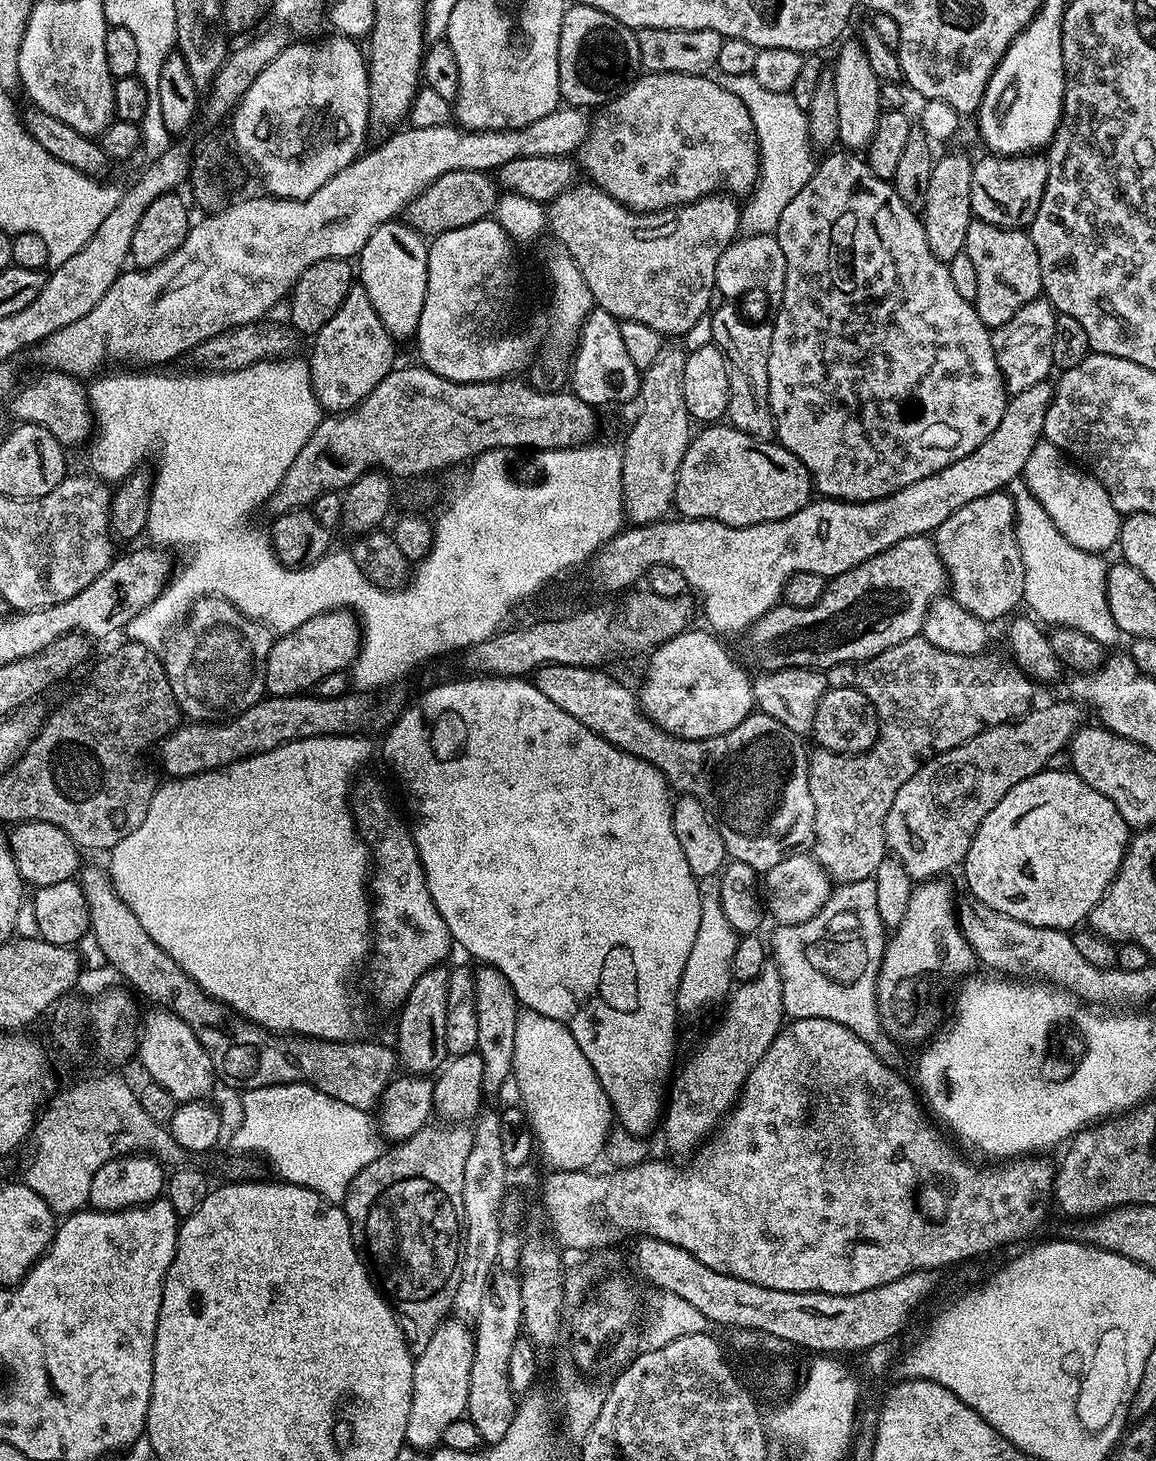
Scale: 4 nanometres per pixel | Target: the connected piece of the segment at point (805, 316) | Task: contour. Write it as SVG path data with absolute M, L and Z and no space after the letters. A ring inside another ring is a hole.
M852 150L836 151L829 151L825 155L829 156L817 163L816 173L810 178L810 182L806 182L806 186L802 186L802 190L798 190L797 196L786 205L786 210L782 210L782 218L778 218L778 226L774 233L778 246L782 246L782 258L786 258L786 286L784 287L782 298L778 301L777 308L780 309L776 312L776 321L771 321L770 324L772 341L770 342L770 354L768 355L768 365L766 366L766 374L768 375L768 411L772 413L772 427L775 439L786 450L790 450L790 454L794 454L803 462L806 470L812 476L815 491L821 497L829 500L863 502L866 500L881 500L898 490L902 490L906 486L910 486L914 482L922 482L922 478L930 478L930 474L938 474L946 466L958 462L958 458L966 458L966 454L978 450L978 446L982 446L982 442L986 442L986 438L990 438L990 434L994 434L994 426L998 426L998 422L1002 422L1002 414L1006 410L1010 396L1005 389L1004 376L1000 372L1000 367L996 361L991 331L978 318L975 303L962 298L957 293L957 288L954 287L950 280L948 264L943 260L934 258L934 253L930 250L930 242L926 242L926 230L924 229L923 219L917 215L910 205L899 197L899 194L895 192L889 181L878 178L874 174L874 170L870 170L868 161L863 155L857 154Z

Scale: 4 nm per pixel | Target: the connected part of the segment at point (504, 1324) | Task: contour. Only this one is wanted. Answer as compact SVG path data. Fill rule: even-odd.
M515 1275L500 1276L491 1281L488 1296L480 1303L480 1311L474 1317L474 1366L470 1368L470 1394L466 1418L474 1422L481 1441L485 1445L502 1442L506 1430L510 1430L510 1422L514 1422L518 1407L517 1393L510 1386L510 1354L514 1354L514 1346L522 1338L524 1319L522 1318L522 1294L520 1282Z

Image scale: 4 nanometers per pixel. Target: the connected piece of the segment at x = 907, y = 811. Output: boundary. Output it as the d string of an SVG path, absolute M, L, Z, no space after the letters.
M1075 702L1064 704L1048 704L1045 708L1033 707L1025 716L1011 724L999 724L979 732L974 738L963 740L949 752L941 752L939 756L932 757L928 763L923 764L894 794L894 802L886 814L884 823L884 841L888 844L888 852L906 870L906 874L916 882L923 882L948 874L952 867L963 865L966 854L970 850L970 842L986 814L1018 786L1026 778L1045 771L1048 764L1060 751L1071 745L1076 731L1085 723L1085 709Z

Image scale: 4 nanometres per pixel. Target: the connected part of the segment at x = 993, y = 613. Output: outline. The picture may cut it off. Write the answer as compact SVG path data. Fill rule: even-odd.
M1007 491L974 498L974 502L966 502L962 510L954 510L954 514L936 528L934 543L948 571L952 599L970 610L970 614L985 622L1003 621L1019 609L1016 607L1021 607L1024 567L1018 550L1014 502Z

